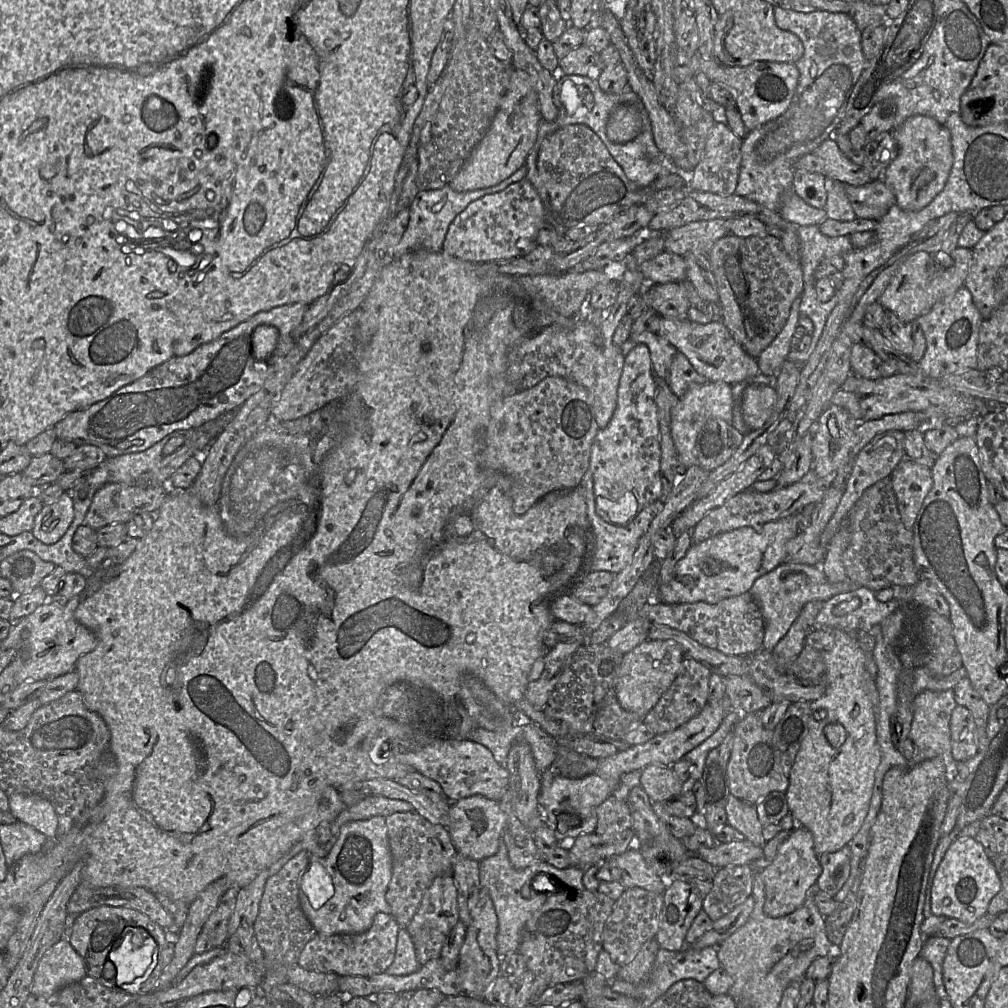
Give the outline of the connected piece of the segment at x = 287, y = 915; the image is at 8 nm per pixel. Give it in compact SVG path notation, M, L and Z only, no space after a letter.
M306 851L297 853L276 874L266 881L259 912L253 924L257 942L266 957L266 972L259 987L262 996L282 983L287 983L287 969L297 965L306 944L317 931L303 912L299 899L300 879L309 867L311 856Z

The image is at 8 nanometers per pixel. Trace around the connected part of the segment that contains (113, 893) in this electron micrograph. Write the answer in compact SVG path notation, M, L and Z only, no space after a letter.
M81 881L67 904L69 917L99 906L127 907L147 915L152 921L174 936L172 916L160 904L155 894L143 887L95 887Z

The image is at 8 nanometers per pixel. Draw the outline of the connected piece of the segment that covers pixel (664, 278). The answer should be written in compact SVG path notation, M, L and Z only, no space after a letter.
M662 252L643 262L639 268L648 283L681 283L686 280L686 264L681 255Z

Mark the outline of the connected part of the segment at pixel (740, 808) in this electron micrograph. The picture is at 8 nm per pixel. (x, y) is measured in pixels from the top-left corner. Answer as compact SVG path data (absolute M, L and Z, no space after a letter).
M730 794L724 809L727 824L741 832L745 839L754 845L763 847L766 843L762 837L763 826L754 804L744 802Z

